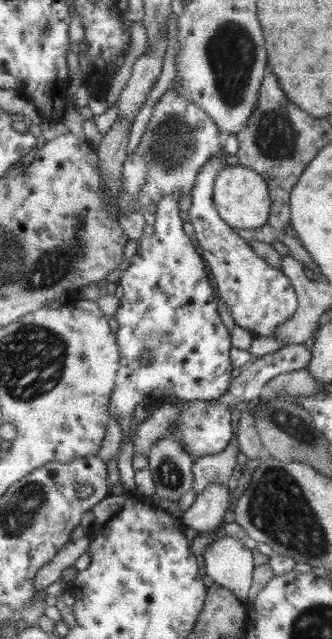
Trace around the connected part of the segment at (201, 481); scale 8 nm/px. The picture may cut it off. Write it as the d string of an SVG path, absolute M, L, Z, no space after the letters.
M236 435L230 444L215 455L201 456L193 459L193 489L196 494L202 492L210 483L222 483L226 485L234 467L237 464L239 442Z

